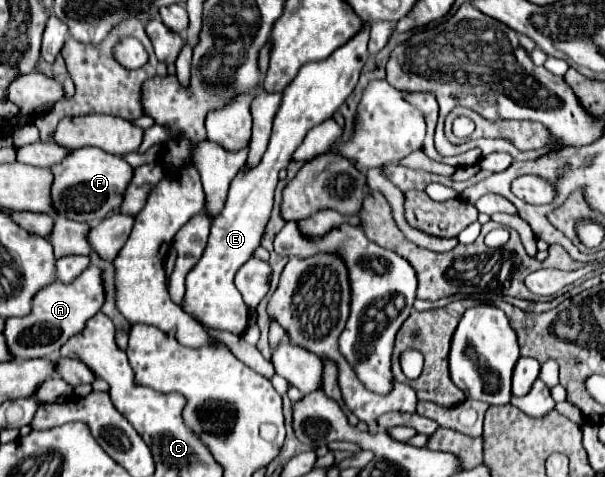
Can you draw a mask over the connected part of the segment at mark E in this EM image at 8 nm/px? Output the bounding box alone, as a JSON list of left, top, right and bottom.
[182,23,370,335]

